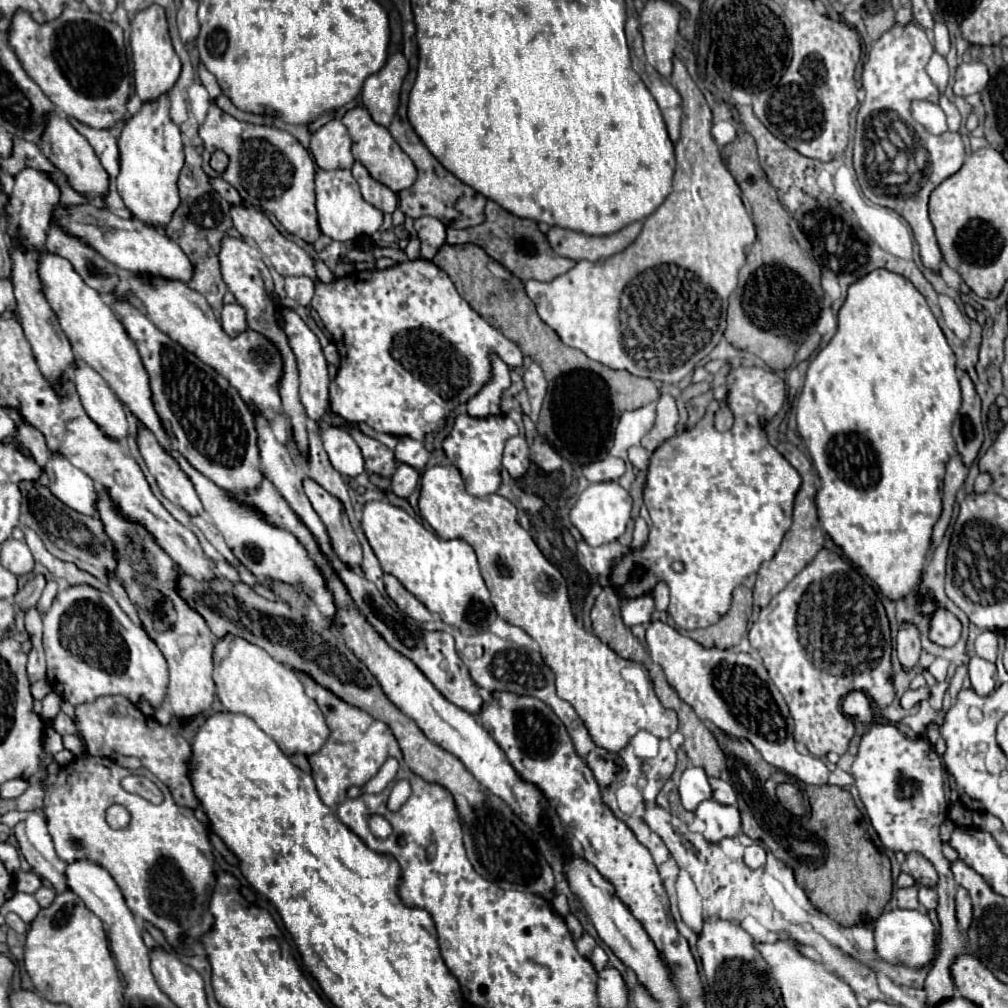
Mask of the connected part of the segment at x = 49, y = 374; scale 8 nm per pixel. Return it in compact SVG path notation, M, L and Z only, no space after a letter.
M11 248L11 282L15 288L15 300L17 300L17 316L21 320L23 332L33 346L33 354L37 358L37 364L45 378L59 386L65 370L73 364L75 356L71 352L71 344L67 342L67 336L63 330L59 330L59 322L55 322L55 314L51 314L51 306L47 306L47 298L43 298L43 290L39 290L39 258L35 254L23 254L23 250Z

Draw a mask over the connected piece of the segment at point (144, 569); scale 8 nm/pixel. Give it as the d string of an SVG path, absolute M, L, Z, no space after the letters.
M103 490L99 492L97 510L105 526L105 532L113 540L117 550L117 562L119 562L117 578L121 580L131 602L139 610L145 632L159 646L159 650L163 652L169 664L171 712L177 720L193 720L197 714L209 710L215 698L215 682L211 678L211 672L213 672L211 654L213 654L215 638L211 630L207 628L205 620L179 598L175 590L179 568L155 544L151 534L143 526L123 520L117 514L115 504L109 500L109 496Z

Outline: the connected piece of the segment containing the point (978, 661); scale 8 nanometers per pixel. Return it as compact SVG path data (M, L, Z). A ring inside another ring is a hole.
M973 656L969 660L969 678L971 678L971 688L979 696L991 694L995 688L995 680L997 680L995 664L989 660L983 660L979 656Z

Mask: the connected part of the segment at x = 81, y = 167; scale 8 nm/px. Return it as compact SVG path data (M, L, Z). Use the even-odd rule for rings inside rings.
M49 114L45 126L47 128L41 138L41 148L43 148L43 154L49 158L49 162L67 176L67 182L75 192L79 192L87 200L93 200L93 198L103 200L103 194L107 194L109 176L103 170L101 162L99 162L97 154L93 152L93 148L89 146L89 142L59 114Z

